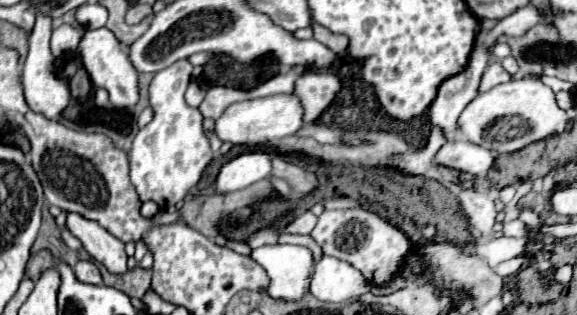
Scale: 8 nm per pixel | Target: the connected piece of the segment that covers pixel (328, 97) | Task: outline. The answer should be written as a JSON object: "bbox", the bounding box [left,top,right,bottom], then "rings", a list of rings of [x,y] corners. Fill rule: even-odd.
{"bbox":[294,68,340,121],"rings":[[[328,68],[309,69],[296,81],[294,95],[304,107],[304,121],[320,119],[322,111],[330,105],[340,91],[340,79]]]}

